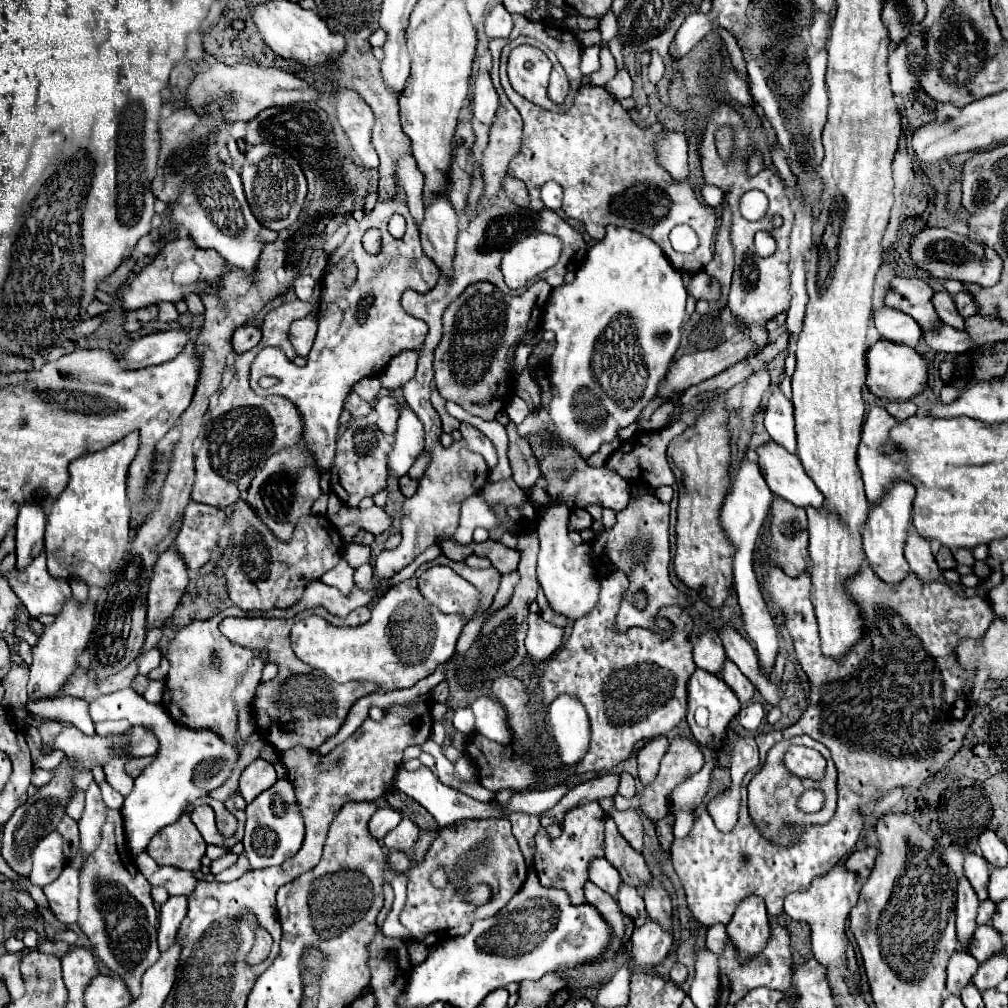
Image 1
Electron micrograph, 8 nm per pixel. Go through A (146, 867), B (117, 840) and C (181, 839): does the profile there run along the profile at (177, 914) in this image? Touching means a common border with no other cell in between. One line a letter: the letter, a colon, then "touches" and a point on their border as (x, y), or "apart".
A: apart
B: touches (156, 933)
C: apart

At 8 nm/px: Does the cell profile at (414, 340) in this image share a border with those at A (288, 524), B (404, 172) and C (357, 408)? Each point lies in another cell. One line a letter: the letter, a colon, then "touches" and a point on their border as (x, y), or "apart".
A: touches (311, 457)
B: touches (410, 213)
C: touches (345, 400)

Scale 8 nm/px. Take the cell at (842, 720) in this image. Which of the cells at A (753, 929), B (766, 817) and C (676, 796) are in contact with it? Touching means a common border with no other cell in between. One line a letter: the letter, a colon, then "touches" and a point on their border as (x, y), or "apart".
A: touches (748, 897)
B: touches (810, 825)
C: touches (696, 817)

